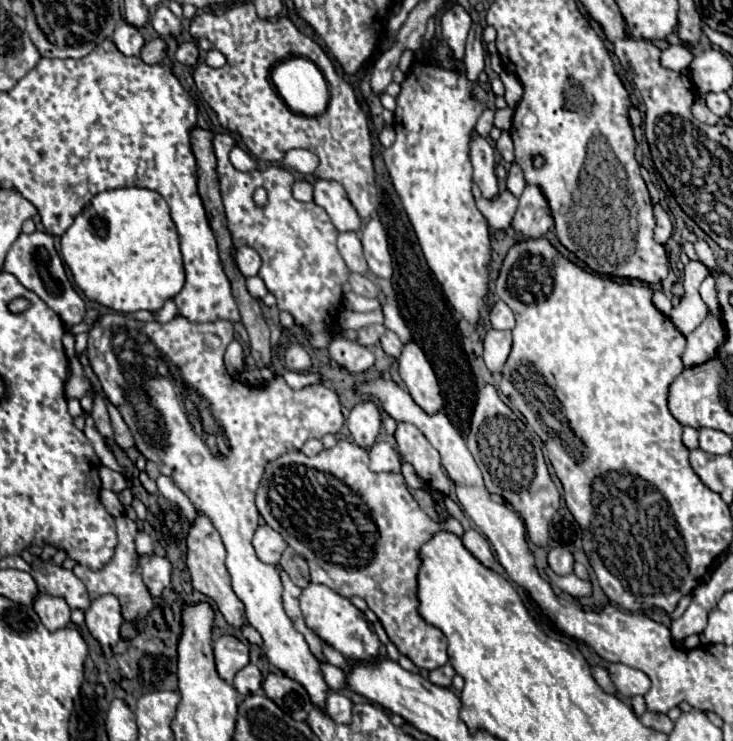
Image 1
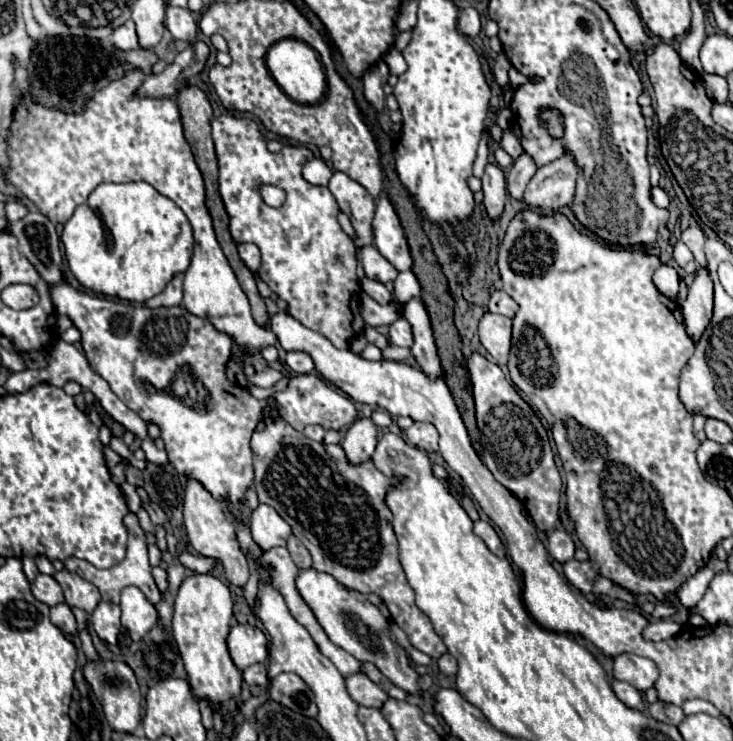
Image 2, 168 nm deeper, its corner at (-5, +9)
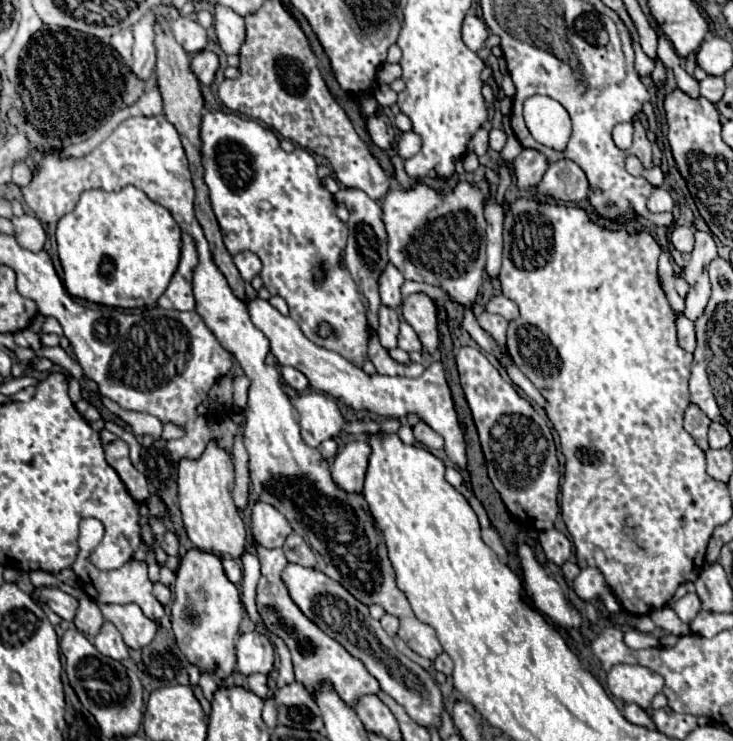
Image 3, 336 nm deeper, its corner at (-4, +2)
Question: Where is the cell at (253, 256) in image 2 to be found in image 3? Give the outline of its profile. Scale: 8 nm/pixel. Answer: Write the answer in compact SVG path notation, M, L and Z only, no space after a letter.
M239 252L237 256L233 256L233 262L235 262L241 278L247 282L251 282L253 276L257 276L261 272L261 260L253 252Z

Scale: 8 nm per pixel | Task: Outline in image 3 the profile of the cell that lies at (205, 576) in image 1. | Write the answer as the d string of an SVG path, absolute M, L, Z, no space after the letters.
M211 440L203 454L195 460L183 458L179 462L179 508L183 514L185 530L191 542L203 550L215 550L219 554L231 554L233 558L241 558L245 552L245 526L239 516L239 510L233 502L233 484L235 484L235 468L233 458L225 448L219 448L215 440Z

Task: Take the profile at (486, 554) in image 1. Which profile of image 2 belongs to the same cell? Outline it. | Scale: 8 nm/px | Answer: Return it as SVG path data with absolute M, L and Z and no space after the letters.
M476 521L474 523L474 535L478 535L486 545L488 545L488 549L494 553L494 555L498 555L498 557L504 557L506 553L504 553L504 545L502 545L502 541L500 541L500 537L498 537L498 533L492 529L492 525L488 523L488 521Z

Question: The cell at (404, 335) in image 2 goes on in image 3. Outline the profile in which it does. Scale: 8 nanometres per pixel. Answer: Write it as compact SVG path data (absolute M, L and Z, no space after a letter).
M401 318L401 334L399 334L399 348L405 352L421 352L421 340L415 334L415 330Z

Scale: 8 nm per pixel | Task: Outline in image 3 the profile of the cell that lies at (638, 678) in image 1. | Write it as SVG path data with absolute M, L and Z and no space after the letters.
M615 664L607 672L607 688L625 704L637 704L647 710L651 708L653 696L663 688L663 676L645 666Z

